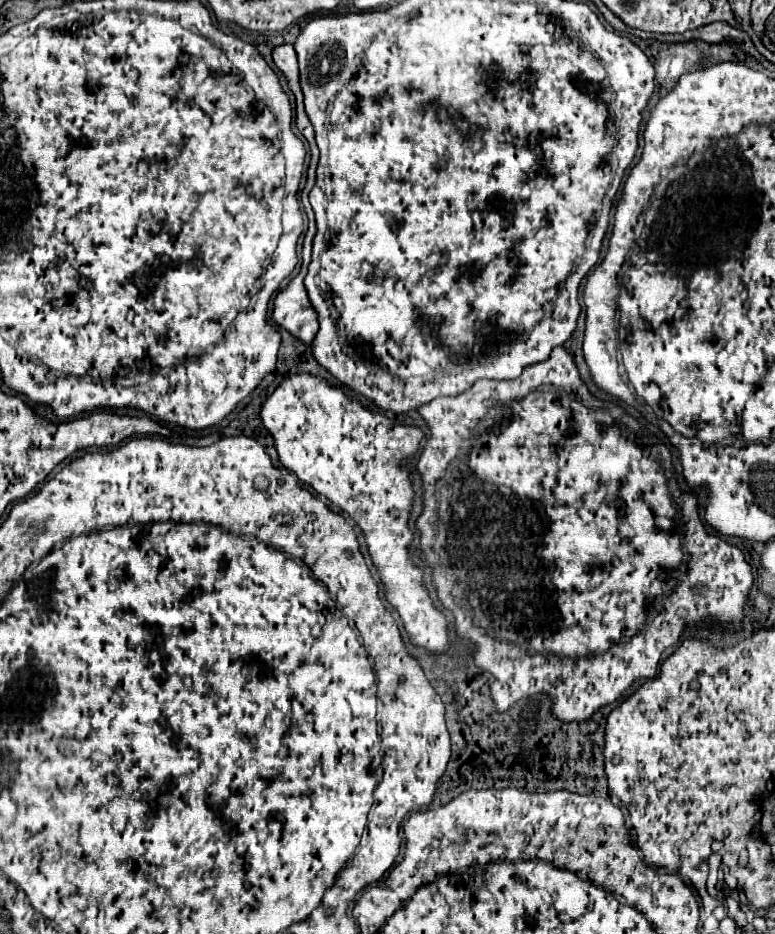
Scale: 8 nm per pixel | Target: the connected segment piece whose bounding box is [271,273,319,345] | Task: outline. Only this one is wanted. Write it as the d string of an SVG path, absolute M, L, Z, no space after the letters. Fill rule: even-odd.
M307 273L297 275L295 279L289 281L289 285L277 293L275 303L273 303L273 321L287 329L293 337L303 341L305 345L311 345L319 325L317 325L317 313L313 311L307 291L303 285Z

